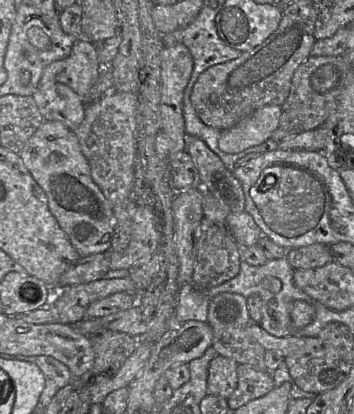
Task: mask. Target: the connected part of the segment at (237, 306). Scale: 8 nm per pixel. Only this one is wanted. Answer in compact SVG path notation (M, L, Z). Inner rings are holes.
M223 292L212 297L208 306L207 323L213 330L212 347L218 355L233 359L237 364L246 364L257 370L266 371L265 349L248 334L250 315L247 299L240 294Z

